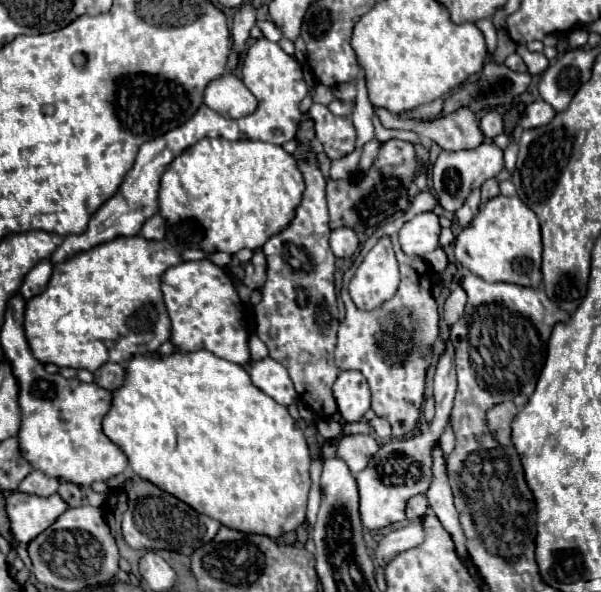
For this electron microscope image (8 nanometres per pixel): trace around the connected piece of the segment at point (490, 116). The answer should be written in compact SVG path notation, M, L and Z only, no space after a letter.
M487 111L483 117L481 117L481 131L493 139L495 135L503 133L503 119L497 111Z

